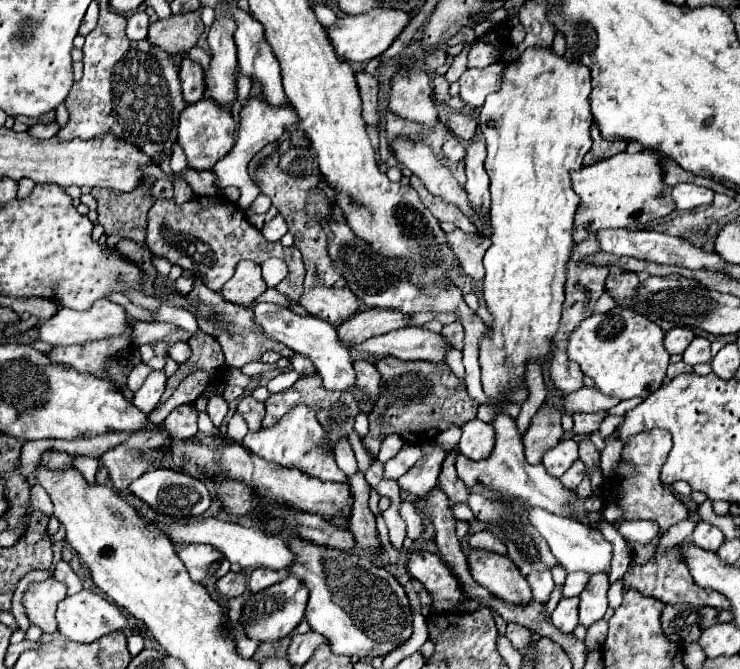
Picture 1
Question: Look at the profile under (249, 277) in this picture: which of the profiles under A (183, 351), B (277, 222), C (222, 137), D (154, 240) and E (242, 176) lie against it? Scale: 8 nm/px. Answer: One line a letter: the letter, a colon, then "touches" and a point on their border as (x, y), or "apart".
A: apart
B: apart
C: apart
D: touches (235, 268)
E: apart

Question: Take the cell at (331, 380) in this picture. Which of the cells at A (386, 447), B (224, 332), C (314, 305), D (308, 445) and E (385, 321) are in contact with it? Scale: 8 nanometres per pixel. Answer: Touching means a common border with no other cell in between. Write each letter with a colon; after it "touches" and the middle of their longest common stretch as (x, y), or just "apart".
A: apart
B: touches (267, 336)
C: touches (322, 319)
D: apart
E: touches (339, 340)

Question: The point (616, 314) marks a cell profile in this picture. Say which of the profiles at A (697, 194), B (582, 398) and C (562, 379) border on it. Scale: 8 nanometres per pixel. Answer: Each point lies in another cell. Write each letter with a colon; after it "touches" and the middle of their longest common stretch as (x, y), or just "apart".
A: apart
B: touches (607, 394)
C: touches (574, 361)

